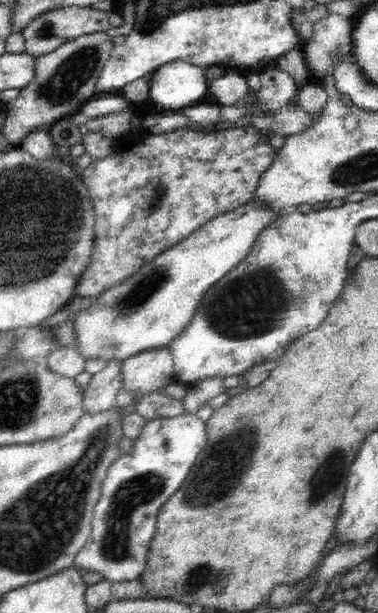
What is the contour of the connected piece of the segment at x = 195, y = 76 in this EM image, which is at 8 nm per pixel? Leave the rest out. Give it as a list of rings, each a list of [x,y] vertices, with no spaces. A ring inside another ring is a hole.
[[[186,60],[167,62],[153,72],[149,81],[149,98],[158,110],[180,112],[181,109],[196,105],[208,91],[206,67],[196,66]]]

